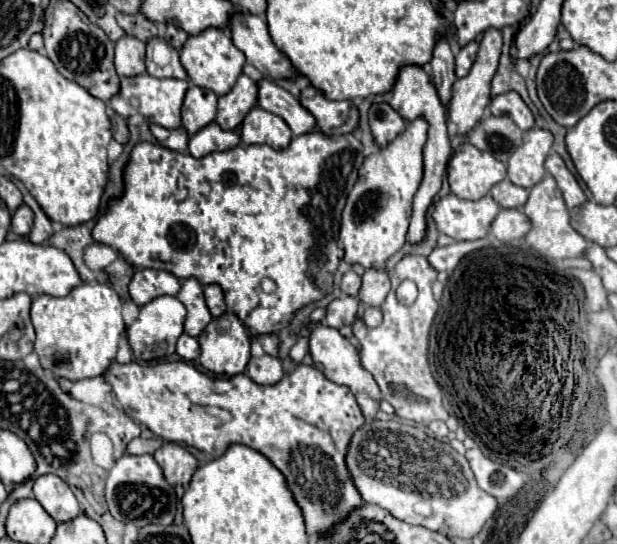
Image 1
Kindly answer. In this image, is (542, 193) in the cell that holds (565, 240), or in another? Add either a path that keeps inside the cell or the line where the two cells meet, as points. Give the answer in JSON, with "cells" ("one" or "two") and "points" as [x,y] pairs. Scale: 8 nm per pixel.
{"cells":"one","points":[[551,236]]}

